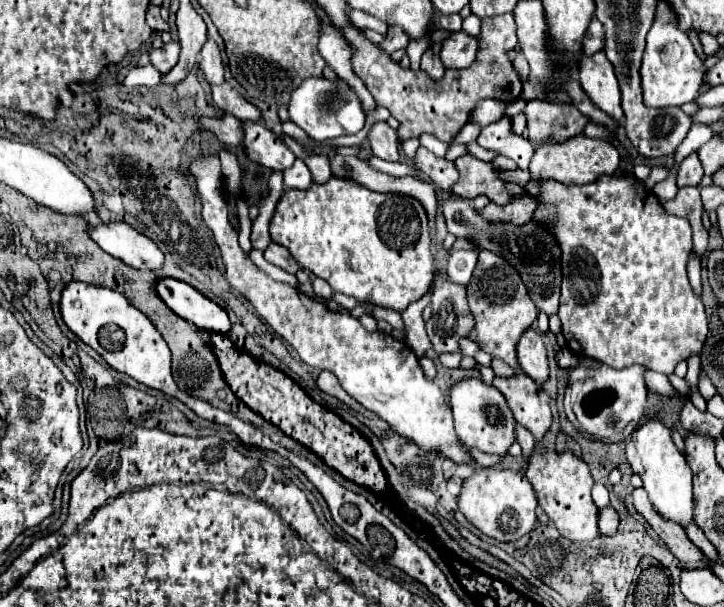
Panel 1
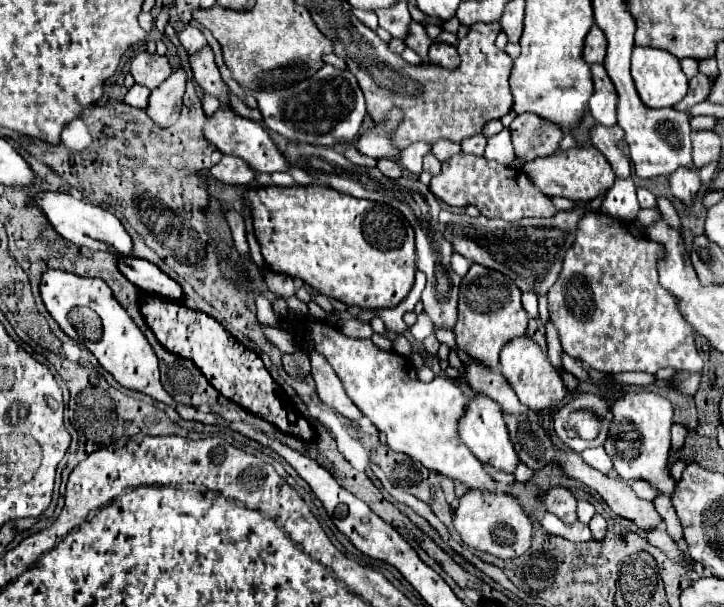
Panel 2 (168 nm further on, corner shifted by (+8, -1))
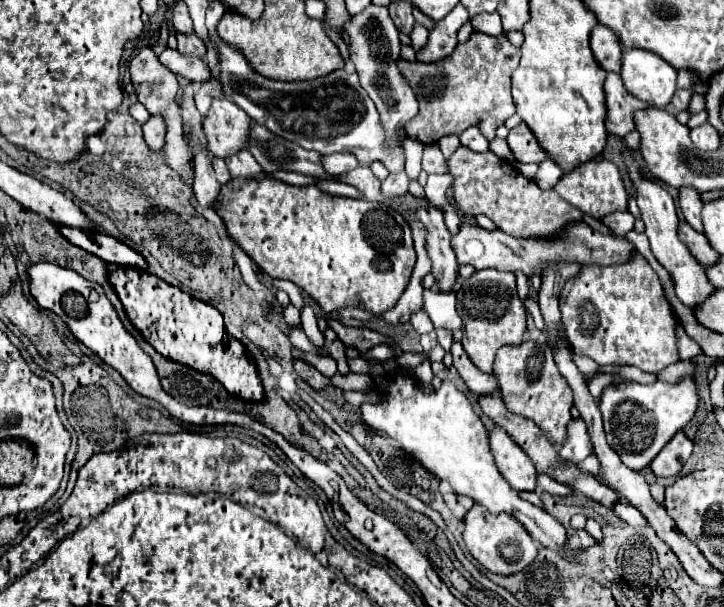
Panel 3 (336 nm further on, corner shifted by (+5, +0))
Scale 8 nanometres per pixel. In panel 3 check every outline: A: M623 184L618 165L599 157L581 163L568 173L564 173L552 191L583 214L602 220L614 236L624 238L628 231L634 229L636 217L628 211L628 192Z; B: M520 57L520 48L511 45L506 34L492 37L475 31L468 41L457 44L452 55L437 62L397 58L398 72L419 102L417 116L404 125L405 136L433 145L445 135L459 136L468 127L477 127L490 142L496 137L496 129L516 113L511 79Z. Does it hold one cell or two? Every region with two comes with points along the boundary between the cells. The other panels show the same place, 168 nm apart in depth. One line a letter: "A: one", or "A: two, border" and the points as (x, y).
A: two, border (627, 210), (609, 211), (602, 217), (602, 220)
B: one

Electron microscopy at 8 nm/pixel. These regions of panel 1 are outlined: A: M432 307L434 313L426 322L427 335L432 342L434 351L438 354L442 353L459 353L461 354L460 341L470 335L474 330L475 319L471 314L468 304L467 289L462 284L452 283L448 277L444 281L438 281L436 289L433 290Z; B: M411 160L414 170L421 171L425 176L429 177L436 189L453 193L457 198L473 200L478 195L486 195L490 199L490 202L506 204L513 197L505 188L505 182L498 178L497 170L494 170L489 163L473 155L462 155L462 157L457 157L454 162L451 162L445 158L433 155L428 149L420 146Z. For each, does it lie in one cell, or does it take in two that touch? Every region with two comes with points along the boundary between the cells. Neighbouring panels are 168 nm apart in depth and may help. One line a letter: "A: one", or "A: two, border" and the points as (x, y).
A: one
B: two, border (454, 162), (458, 171), (458, 179), (450, 192)

